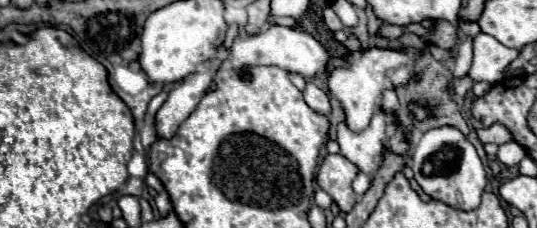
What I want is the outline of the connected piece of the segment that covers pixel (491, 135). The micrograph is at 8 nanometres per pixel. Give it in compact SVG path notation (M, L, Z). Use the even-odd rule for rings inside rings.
M506 126L478 130L478 136L480 136L480 140L482 140L484 144L486 144L486 142L494 142L494 144L506 144L506 142L512 142L512 140L514 140L512 132L510 132Z

